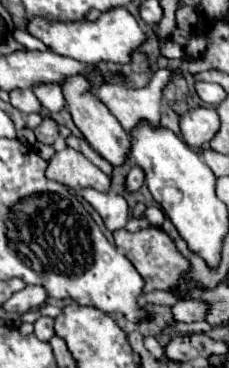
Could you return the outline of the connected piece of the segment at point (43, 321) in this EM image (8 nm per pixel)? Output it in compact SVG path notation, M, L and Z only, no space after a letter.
M42 316L34 322L34 334L36 338L40 338L42 342L48 342L54 336L54 320L48 316Z

